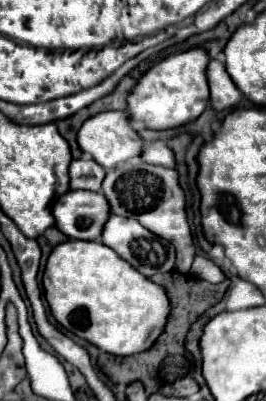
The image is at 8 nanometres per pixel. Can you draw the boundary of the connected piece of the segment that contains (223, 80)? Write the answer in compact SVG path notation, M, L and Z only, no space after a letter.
M211 60L207 64L207 82L209 82L209 90L211 90L211 104L215 110L225 110L229 106L235 106L241 100L237 86L229 78L229 74L221 62Z

